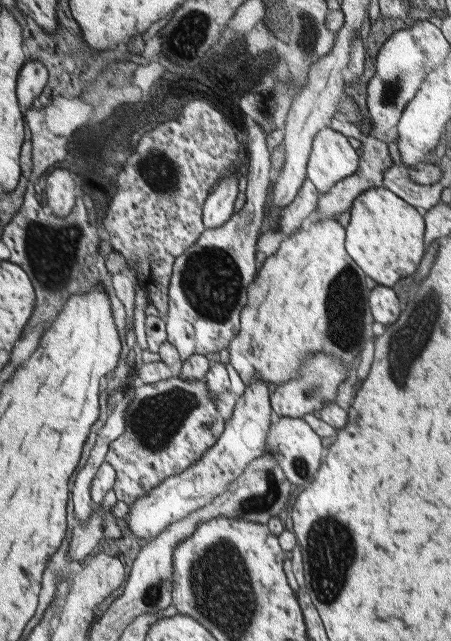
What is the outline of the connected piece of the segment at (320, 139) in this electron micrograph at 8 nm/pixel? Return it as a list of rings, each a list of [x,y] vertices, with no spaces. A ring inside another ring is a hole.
[[[327,126],[314,137],[307,178],[325,194],[337,182],[357,172],[359,155],[359,151],[348,144],[348,137]]]

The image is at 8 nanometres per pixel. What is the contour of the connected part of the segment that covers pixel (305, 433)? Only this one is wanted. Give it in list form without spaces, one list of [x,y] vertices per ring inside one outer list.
[[[274,416],[272,429],[269,431],[267,451],[281,463],[286,478],[298,484],[308,486],[315,481],[321,460],[326,452],[322,446],[322,437],[303,419]]]

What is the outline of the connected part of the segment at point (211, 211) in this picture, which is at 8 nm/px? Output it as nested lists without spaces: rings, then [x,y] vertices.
[[[238,170],[232,174],[222,176],[213,188],[213,192],[205,200],[205,228],[220,228],[231,220],[235,212],[235,202],[239,193]]]

